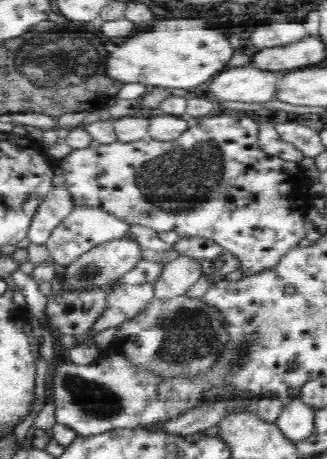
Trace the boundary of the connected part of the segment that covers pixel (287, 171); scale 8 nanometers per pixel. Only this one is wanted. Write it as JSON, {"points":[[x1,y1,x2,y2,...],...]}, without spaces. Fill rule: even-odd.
{"points":[[220,114,220,116,208,116,208,118,202,118,200,124,192,126,188,132,184,132,180,138,172,140,172,142,160,142,158,140,138,140,136,142,123,143,120,141,112,142,112,144,99,144,98,147,86,146,84,148,76,148,70,152,66,157,62,158,57,165,62,168,62,175,65,178,65,188,72,196,75,207,96,207,103,209,104,211,120,218,128,225,140,225,151,228,158,232,176,232,178,236,185,236,193,238,208,239,208,241,216,242,216,245,223,247,226,252,232,253,240,262,242,273,246,277,250,277,260,273,267,269,274,269,280,262,282,256,288,253,291,249,298,247,301,242,305,240,308,233,307,222,305,221,305,213,307,210,307,204,299,198,299,193,296,190,300,190,296,184,303,184,302,178,296,178,296,176,302,176,299,163,286,161,279,156,268,156,266,152,262,152,256,144,256,138,258,138,258,122,254,122,252,118,248,116,240,116,240,118,234,118,234,116,228,116,228,114]]}

